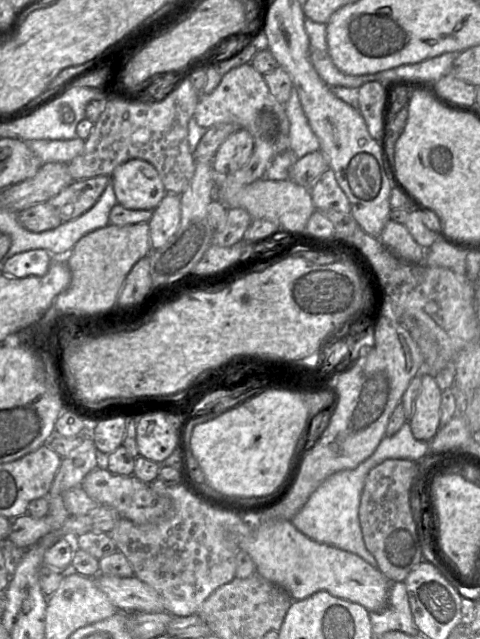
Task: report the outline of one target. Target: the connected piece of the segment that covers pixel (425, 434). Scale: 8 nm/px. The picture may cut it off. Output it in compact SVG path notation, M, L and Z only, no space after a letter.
M428 373L419 374L421 374L421 388L409 423L417 440L431 441L441 427L442 391L434 376Z

